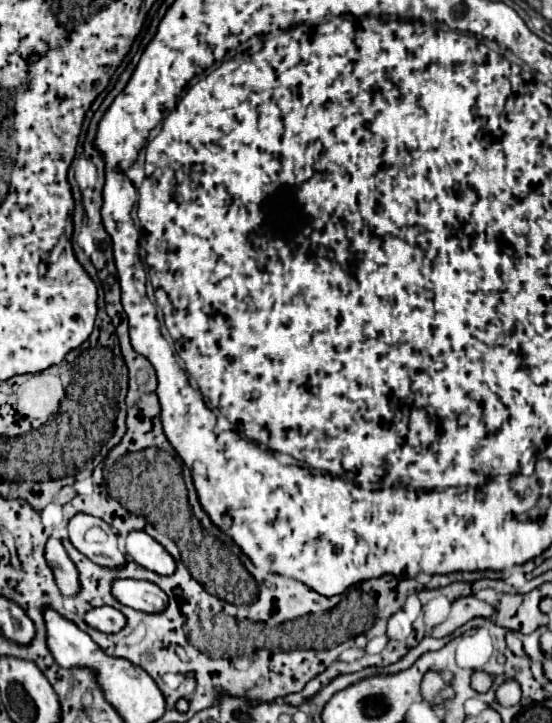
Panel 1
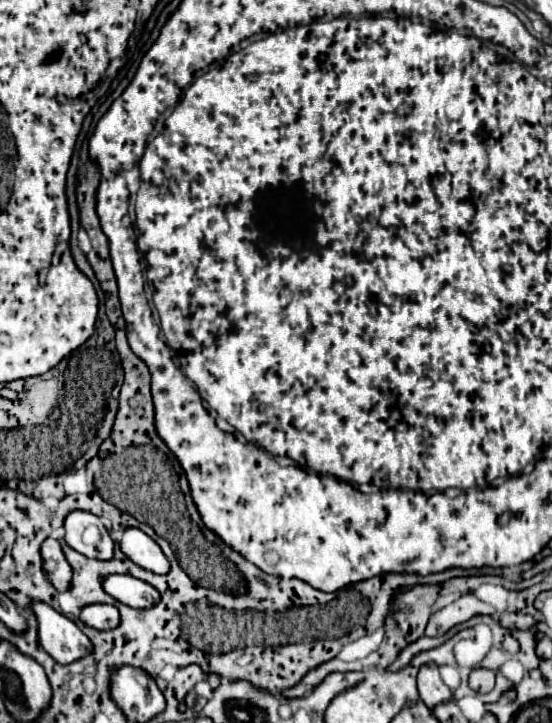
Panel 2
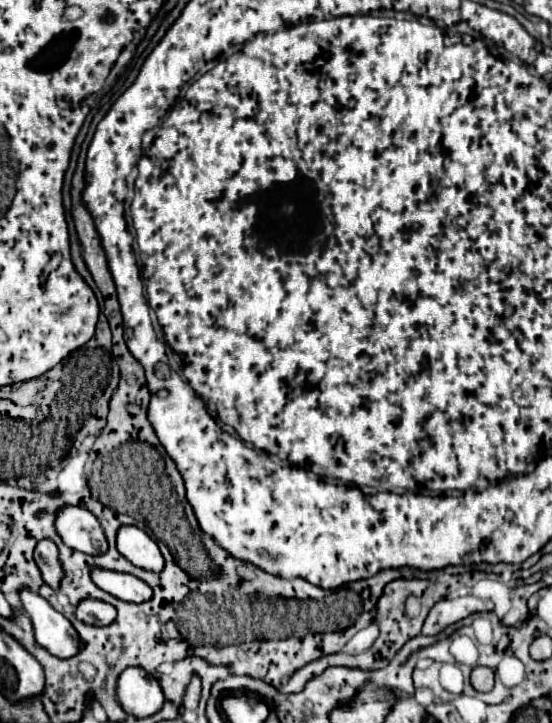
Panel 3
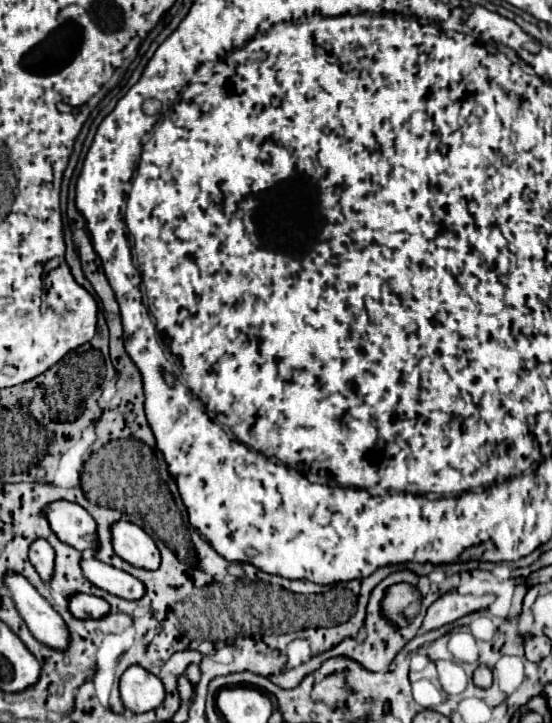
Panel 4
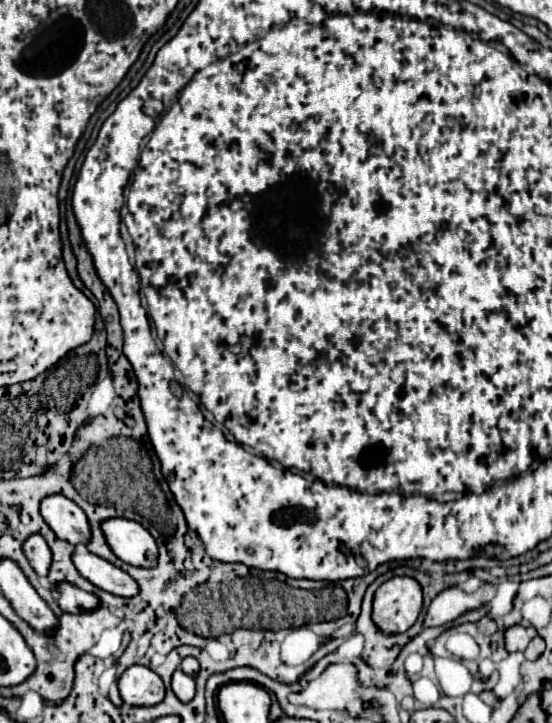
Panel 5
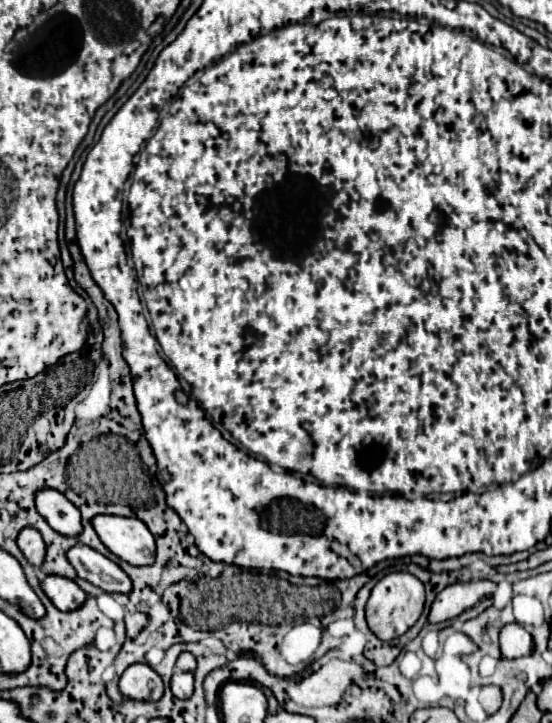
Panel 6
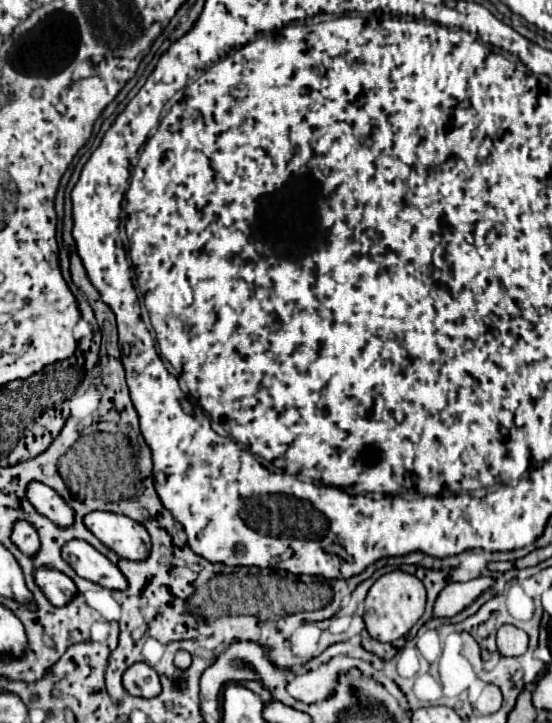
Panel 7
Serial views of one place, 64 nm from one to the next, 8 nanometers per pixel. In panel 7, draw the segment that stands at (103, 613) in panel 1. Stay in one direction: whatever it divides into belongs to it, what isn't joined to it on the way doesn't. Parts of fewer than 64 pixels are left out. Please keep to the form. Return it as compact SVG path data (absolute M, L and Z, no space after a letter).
M38 568L36 570L36 584L44 592L44 596L54 604L54 606L66 606L72 602L72 598L78 594L76 584L66 576L60 574L58 570L52 568Z

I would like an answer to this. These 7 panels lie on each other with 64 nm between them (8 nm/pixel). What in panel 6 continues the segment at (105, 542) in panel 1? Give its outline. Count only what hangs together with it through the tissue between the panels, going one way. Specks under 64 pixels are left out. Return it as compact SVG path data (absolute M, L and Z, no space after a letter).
M40 490L36 494L36 508L40 516L56 530L58 534L64 536L76 536L82 530L82 518L80 510L60 492L56 490Z

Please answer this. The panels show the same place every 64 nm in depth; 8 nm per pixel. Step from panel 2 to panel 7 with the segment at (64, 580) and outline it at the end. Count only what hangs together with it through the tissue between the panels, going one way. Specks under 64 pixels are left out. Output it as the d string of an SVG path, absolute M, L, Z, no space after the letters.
M24 520L16 522L14 532L12 532L12 542L28 556L34 556L36 550L40 550L40 540L38 540L36 528Z

